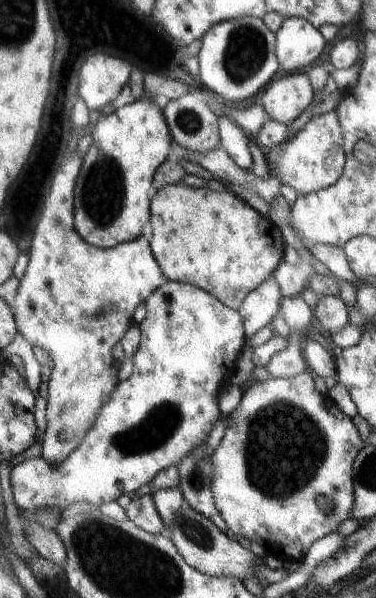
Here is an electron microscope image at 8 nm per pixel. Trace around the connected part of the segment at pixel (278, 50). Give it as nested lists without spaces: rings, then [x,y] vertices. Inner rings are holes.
[[[285,18],[275,36],[275,54],[284,74],[312,65],[326,49],[320,31],[302,18]]]

